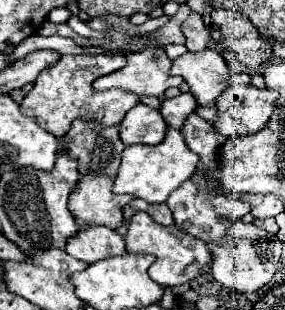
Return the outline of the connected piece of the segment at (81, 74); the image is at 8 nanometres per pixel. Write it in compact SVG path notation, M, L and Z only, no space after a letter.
M99 54L99 56L63 56L57 64L49 66L47 70L43 70L39 74L39 78L35 80L35 88L29 94L25 94L25 98L23 98L21 110L29 118L39 120L39 124L43 124L45 130L51 132L57 138L65 136L71 122L77 120L79 116L85 118L85 120L95 120L101 126L117 126L123 120L125 112L131 110L139 102L139 98L135 94L121 92L121 90L95 92L91 88L91 84L99 76L105 76L105 74L111 74L111 72L123 68L125 62L127 60L125 60L123 54L113 54L113 56L107 56L107 54Z

